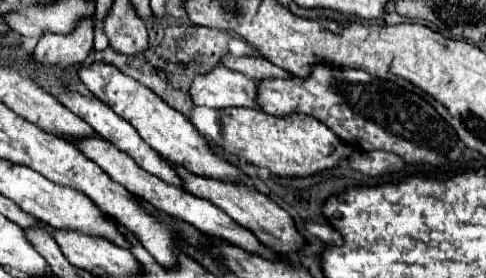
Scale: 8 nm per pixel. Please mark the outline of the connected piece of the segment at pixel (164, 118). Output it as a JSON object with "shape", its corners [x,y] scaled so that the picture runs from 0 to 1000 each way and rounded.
{"shape":[[[191,223],[191,230],[167,230],[158,245],[158,273],[167,295],[179,309],[179,324],[204,353],[212,374],[220,374],[241,417],[261,432],[286,489],[331,561],[340,561],[352,583],[364,583],[368,597],[385,604],[389,619],[401,619],[409,633],[430,633],[447,647],[484,647],[484,655],[504,655],[492,633],[492,612],[451,568],[422,511],[422,496],[405,475],[405,460],[360,388],[344,381],[315,324],[294,309],[290,295],[274,288],[270,273],[253,266],[245,245],[220,223]]]}

